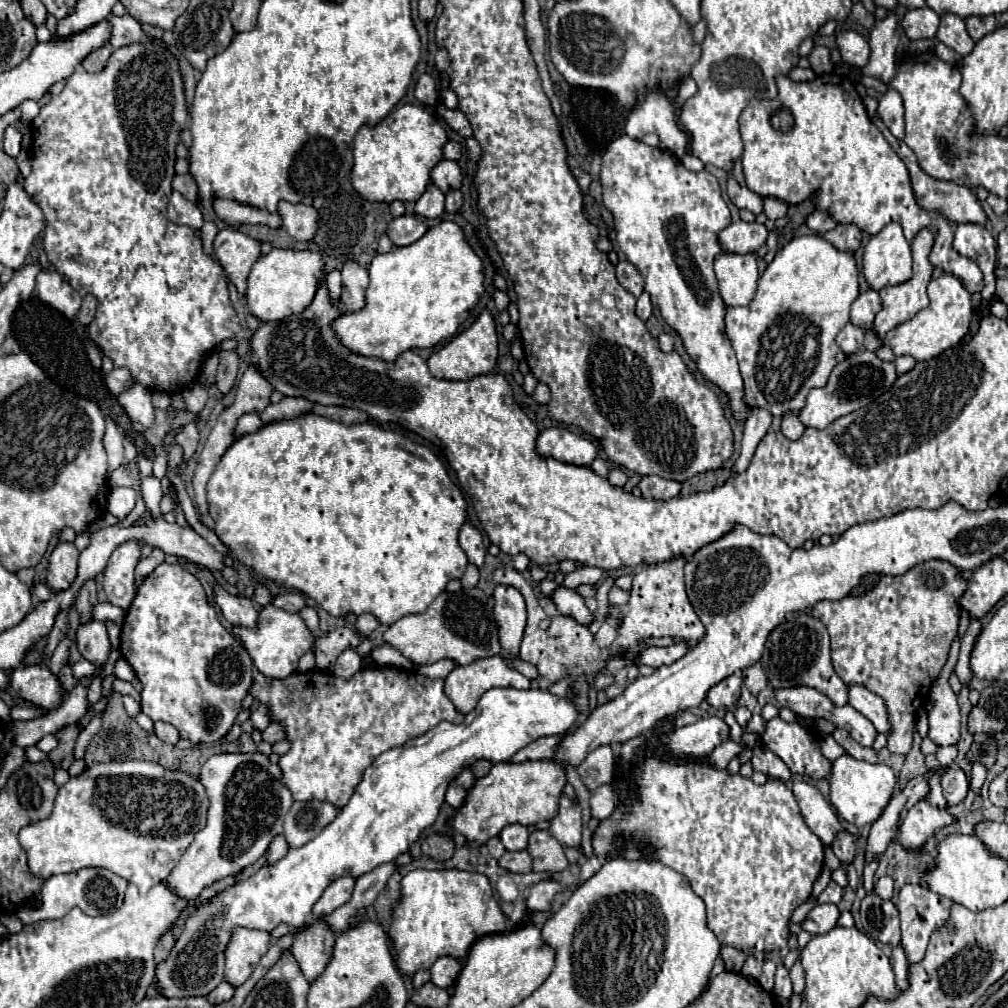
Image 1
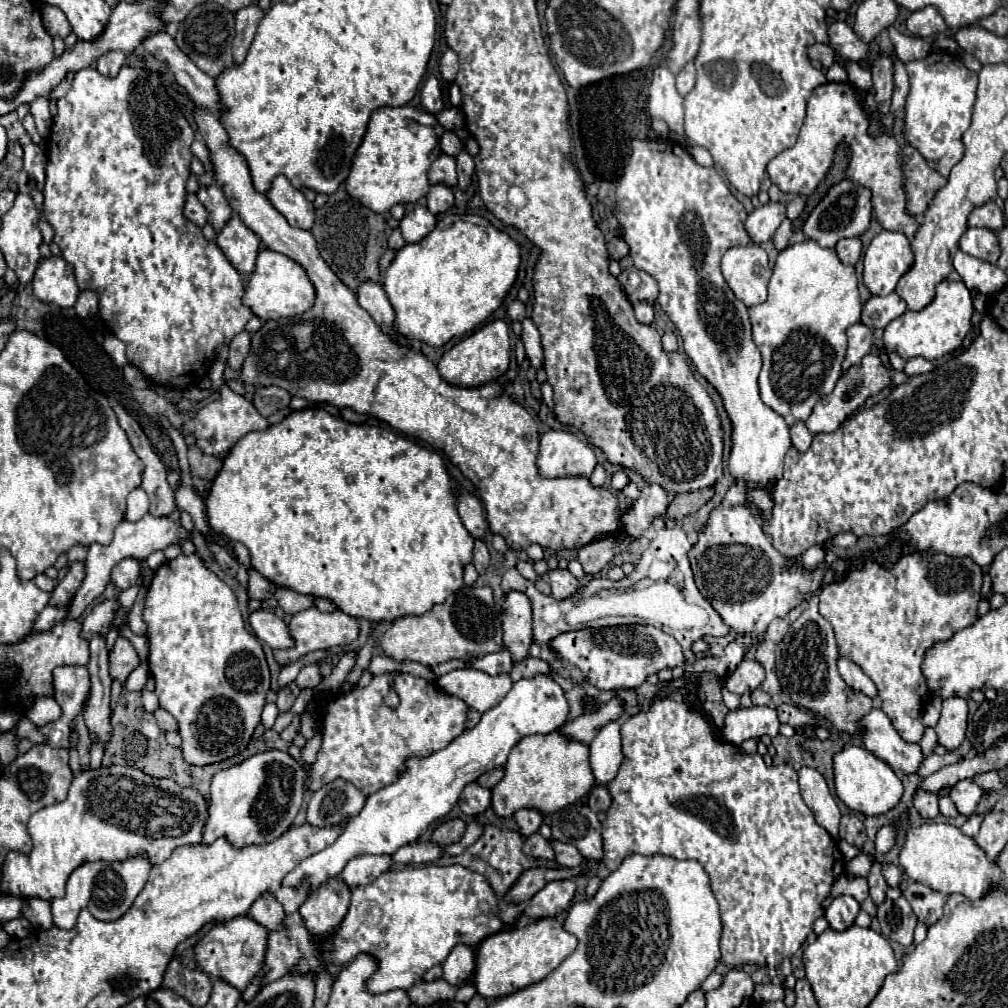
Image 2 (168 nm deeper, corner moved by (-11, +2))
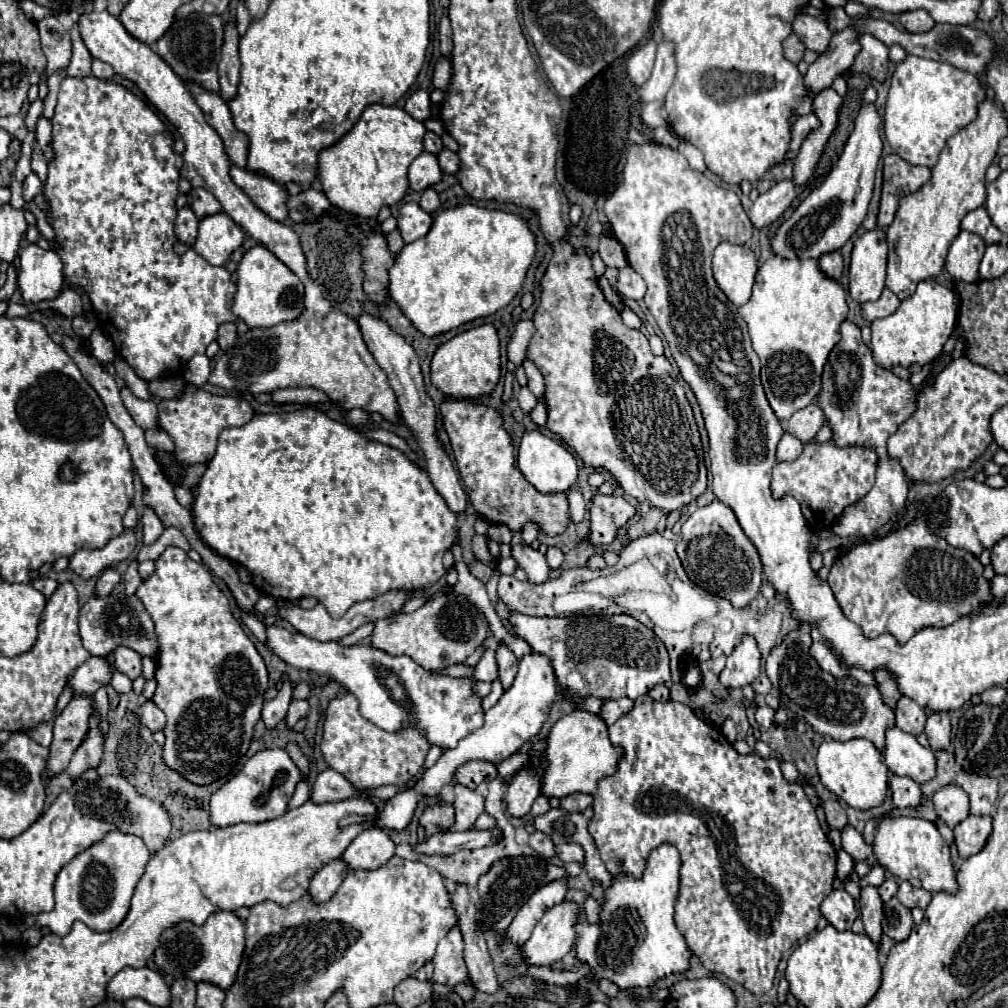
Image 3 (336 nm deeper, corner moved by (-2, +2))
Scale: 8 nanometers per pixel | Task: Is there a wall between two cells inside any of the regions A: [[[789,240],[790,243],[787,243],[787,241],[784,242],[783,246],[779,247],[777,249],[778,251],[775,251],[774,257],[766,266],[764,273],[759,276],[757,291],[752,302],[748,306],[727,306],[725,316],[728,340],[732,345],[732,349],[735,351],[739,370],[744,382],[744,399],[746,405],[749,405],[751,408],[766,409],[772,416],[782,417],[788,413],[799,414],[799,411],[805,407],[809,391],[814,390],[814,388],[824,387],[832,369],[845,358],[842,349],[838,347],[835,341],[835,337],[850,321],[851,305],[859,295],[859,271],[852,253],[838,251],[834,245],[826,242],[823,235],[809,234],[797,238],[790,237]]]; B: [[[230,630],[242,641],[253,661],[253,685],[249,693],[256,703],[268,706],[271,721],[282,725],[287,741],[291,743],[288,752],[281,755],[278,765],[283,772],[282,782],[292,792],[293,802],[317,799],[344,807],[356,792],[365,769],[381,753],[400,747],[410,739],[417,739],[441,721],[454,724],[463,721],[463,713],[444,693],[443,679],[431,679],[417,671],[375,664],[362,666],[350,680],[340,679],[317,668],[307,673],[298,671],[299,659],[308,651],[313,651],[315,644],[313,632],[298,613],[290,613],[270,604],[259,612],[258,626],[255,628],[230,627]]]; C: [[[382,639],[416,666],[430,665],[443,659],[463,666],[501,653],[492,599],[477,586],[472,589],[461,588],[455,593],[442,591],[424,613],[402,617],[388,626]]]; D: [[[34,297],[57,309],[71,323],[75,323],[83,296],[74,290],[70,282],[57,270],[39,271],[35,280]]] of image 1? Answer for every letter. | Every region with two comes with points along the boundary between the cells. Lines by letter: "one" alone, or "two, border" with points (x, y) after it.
A: one
B: two, border (296, 670), (283, 679), (269, 678), (261, 672), (254, 671)
C: one
D: one

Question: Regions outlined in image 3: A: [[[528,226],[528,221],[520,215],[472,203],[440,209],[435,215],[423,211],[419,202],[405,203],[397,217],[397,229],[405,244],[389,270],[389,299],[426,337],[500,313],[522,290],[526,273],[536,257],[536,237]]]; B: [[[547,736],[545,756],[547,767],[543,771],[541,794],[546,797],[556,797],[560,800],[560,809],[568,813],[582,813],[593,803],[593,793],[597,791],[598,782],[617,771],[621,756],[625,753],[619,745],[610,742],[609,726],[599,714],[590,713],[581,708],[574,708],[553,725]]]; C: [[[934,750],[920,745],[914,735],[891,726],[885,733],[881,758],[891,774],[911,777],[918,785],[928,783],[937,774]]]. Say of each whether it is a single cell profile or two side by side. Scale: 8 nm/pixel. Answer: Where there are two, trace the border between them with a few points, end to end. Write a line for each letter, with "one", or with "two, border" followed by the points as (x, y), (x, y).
A: two, border (434, 215), (431, 227), (427, 233), (405, 244)
B: two, border (592, 795), (583, 792), (572, 792), (559, 799)
C: one

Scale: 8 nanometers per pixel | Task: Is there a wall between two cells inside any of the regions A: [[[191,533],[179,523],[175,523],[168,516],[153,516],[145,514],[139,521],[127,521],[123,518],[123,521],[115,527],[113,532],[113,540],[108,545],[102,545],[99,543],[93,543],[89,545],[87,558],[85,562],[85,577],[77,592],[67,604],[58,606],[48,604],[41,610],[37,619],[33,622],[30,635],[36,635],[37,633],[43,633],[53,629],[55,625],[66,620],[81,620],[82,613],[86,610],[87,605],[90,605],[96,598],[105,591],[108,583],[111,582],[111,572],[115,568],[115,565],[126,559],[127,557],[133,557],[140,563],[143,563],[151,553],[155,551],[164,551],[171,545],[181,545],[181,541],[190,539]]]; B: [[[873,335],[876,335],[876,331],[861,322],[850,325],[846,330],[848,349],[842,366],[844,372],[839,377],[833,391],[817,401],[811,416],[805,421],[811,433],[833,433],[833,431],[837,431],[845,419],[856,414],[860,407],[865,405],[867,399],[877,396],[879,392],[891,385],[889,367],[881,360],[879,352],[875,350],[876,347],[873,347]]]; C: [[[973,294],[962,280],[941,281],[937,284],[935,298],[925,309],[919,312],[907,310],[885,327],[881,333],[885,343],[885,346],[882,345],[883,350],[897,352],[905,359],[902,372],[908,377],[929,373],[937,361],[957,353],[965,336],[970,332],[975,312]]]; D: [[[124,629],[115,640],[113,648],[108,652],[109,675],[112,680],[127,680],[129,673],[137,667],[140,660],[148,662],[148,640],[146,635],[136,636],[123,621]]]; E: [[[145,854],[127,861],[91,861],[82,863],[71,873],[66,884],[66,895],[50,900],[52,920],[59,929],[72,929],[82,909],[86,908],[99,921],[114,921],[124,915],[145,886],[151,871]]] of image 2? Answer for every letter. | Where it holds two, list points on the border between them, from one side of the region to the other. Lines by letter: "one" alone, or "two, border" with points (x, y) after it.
A: one
B: two, border (875, 350), (869, 352), (857, 364), (853, 364), (844, 370)
C: two, border (905, 361), (912, 356), (922, 356), (934, 363)
D: two, border (120, 635), (123, 635), (132, 644), (140, 659)
E: one

